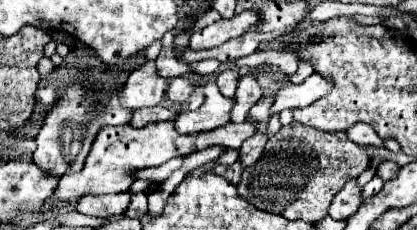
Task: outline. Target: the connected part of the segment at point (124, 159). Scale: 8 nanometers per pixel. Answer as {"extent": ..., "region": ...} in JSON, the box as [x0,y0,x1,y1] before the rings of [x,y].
{"extent":[55,122,257,200],"region":[[[153,122],[153,124],[145,124],[143,128],[133,128],[131,124],[105,126],[97,132],[97,138],[93,140],[85,168],[81,172],[69,172],[69,176],[63,176],[59,180],[55,196],[67,200],[67,198],[81,198],[87,194],[101,196],[101,194],[129,192],[131,184],[135,182],[135,174],[139,170],[157,168],[171,158],[189,156],[209,146],[223,146],[227,150],[239,150],[241,144],[255,134],[257,134],[257,128],[249,122],[241,122],[241,124],[229,122],[213,132],[201,132],[197,136],[177,136],[177,130],[173,128],[171,122]]]}

